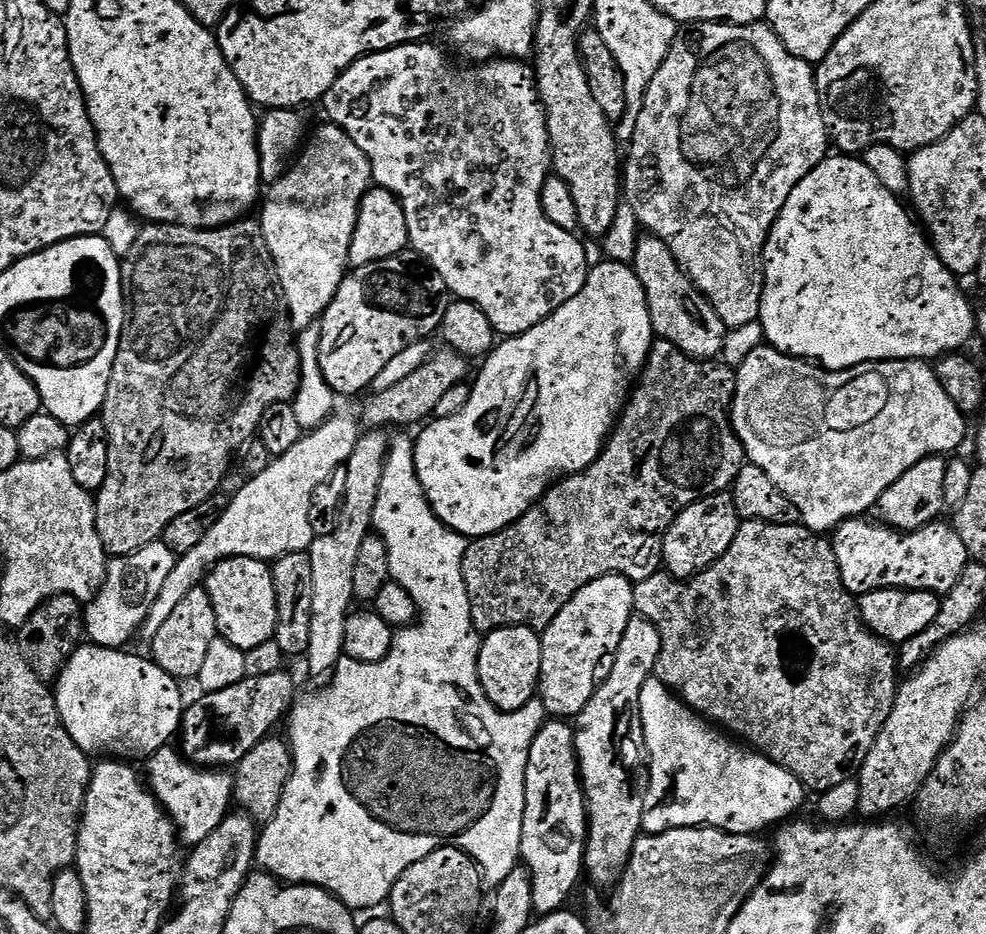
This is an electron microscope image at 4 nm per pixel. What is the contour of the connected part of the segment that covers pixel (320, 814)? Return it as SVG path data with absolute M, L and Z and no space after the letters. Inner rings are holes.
M411 435L409 437L400 436L397 440L395 437L395 439L391 441L388 449L388 459L384 462L384 473L382 474L382 482L380 483L378 502L374 506L372 527L375 535L381 536L386 542L386 550L390 554L390 570L392 571L391 579L408 591L410 598L416 603L418 619L399 629L399 631L393 635L392 649L390 649L378 662L367 664L366 662L358 662L357 660L342 658L336 663L336 667L332 669L330 679L327 681L329 684L326 685L321 692L308 692L305 696L297 695L295 699L293 699L290 711L286 716L286 723L288 722L286 741L288 747L291 748L292 753L292 772L289 774L284 792L281 794L281 801L278 802L277 812L274 814L271 821L263 825L262 831L259 833L256 842L256 864L259 865L263 871L267 872L268 875L275 876L277 880L285 884L313 884L316 888L326 888L336 897L336 899L341 900L349 910L357 910L356 908L376 908L379 904L383 905L385 901L387 901L390 893L392 893L394 882L398 882L398 878L402 878L404 871L406 871L406 869L408 869L414 862L426 858L426 854L430 854L439 848L461 848L471 860L474 860L479 864L480 875L489 889L494 890L502 882L506 882L506 877L508 877L521 863L520 843L522 842L522 814L524 813L524 807L526 806L526 762L530 758L530 746L534 742L538 730L544 724L546 719L544 704L539 698L533 698L529 704L522 706L516 712L501 712L500 709L495 708L495 706L488 701L486 694L480 689L480 679L478 678L478 654L480 653L481 637L478 635L476 628L472 625L472 619L470 618L470 598L466 594L466 582L464 581L464 575L462 574L462 562L464 561L464 555L468 549L469 541L465 539L465 537L459 536L458 533L452 531L451 528L447 528L446 525L444 525L444 523L442 523L442 521L440 521L440 519L434 514L432 504L428 500L428 495L424 493L424 487L416 473L416 445ZM452 668L468 668L468 676L452 676ZM452 688L479 688L479 690L476 692L452 692Z

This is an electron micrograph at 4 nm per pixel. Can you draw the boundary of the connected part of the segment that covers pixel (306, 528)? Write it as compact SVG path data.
M335 416L328 418L333 420L314 429L309 436L308 433L301 435L300 441L290 446L286 454L275 457L266 470L255 473L256 492L238 493L236 501L217 515L206 538L202 538L194 550L177 559L174 570L170 570L166 582L162 582L162 590L158 590L158 598L154 598L154 606L150 606L148 616L140 627L139 639L150 642L166 618L170 618L174 606L178 606L190 590L201 587L206 580L206 570L215 568L222 561L232 556L245 556L271 562L291 552L307 552L312 547L314 531L312 520L308 517L312 512L312 495L336 471L341 471L362 435L359 423L356 425L344 416Z

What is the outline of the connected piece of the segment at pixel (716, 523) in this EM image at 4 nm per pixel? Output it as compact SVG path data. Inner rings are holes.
M731 491L719 492L716 496L704 496L698 502L686 506L674 518L672 525L664 535L662 546L662 564L668 575L677 580L691 580L693 576L704 572L726 550L730 550L730 542L734 542L734 534L738 534L741 519L736 515L736 507L732 505Z

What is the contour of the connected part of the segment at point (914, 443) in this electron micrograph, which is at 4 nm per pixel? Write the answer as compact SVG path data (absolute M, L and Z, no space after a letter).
M761 346L750 350L746 362L742 362L740 367L735 369L735 373L736 393L732 395L730 409L732 432L742 442L747 463L763 470L770 477L770 482L774 482L774 486L778 486L778 490L782 490L782 494L790 498L798 513L799 523L811 532L828 534L848 520L863 517L868 511L871 513L882 494L886 494L886 490L890 490L890 486L894 486L894 482L898 482L898 478L902 478L902 474L906 474L910 466L922 462L928 456L952 454L948 452L954 451L968 432L968 424L964 421L967 420L965 413L960 412L950 394L942 390L942 382L938 382L935 367L922 360L875 360L872 364L859 364L841 372L829 372L827 368L822 368L815 362L788 356L771 346Z

